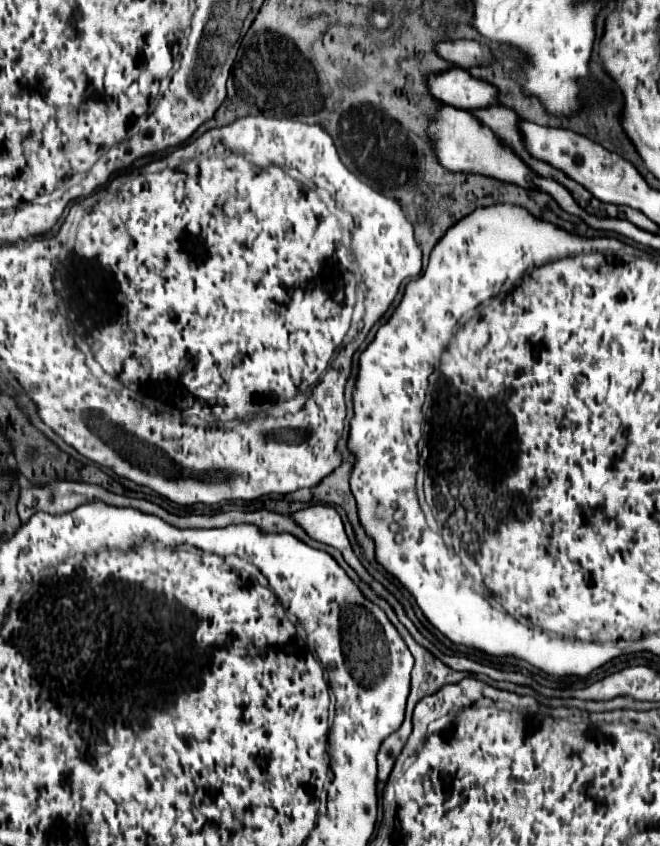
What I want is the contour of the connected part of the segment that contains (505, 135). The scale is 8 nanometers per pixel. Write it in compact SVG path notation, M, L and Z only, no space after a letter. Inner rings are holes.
M485 107L485 109L473 109L471 115L475 115L477 121L485 123L485 127L493 127L493 133L509 147L513 141L519 141L515 133L515 123L519 117L503 107Z

